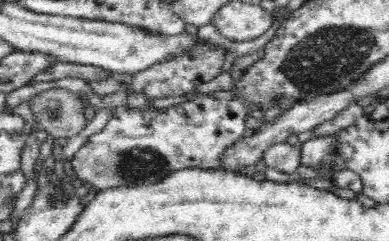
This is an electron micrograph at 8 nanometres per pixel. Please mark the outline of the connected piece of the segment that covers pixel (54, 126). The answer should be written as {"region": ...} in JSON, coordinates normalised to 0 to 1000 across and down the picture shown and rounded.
{"region":[[[172,369],[113,373],[82,402],[72,436],[103,527],[141,573],[198,560],[226,502],[211,407]]]}

